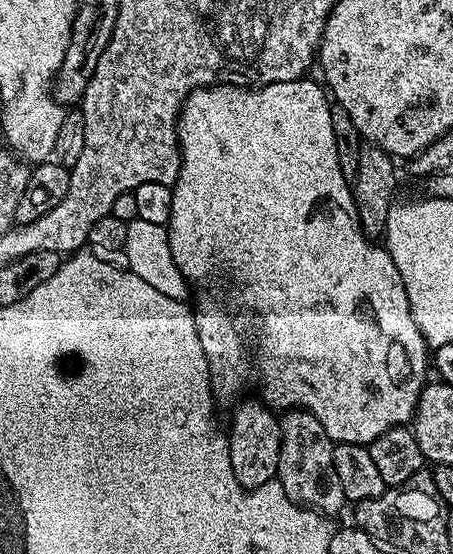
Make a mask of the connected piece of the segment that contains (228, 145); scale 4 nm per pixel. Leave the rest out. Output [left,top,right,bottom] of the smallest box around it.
[167,80,431,447]

